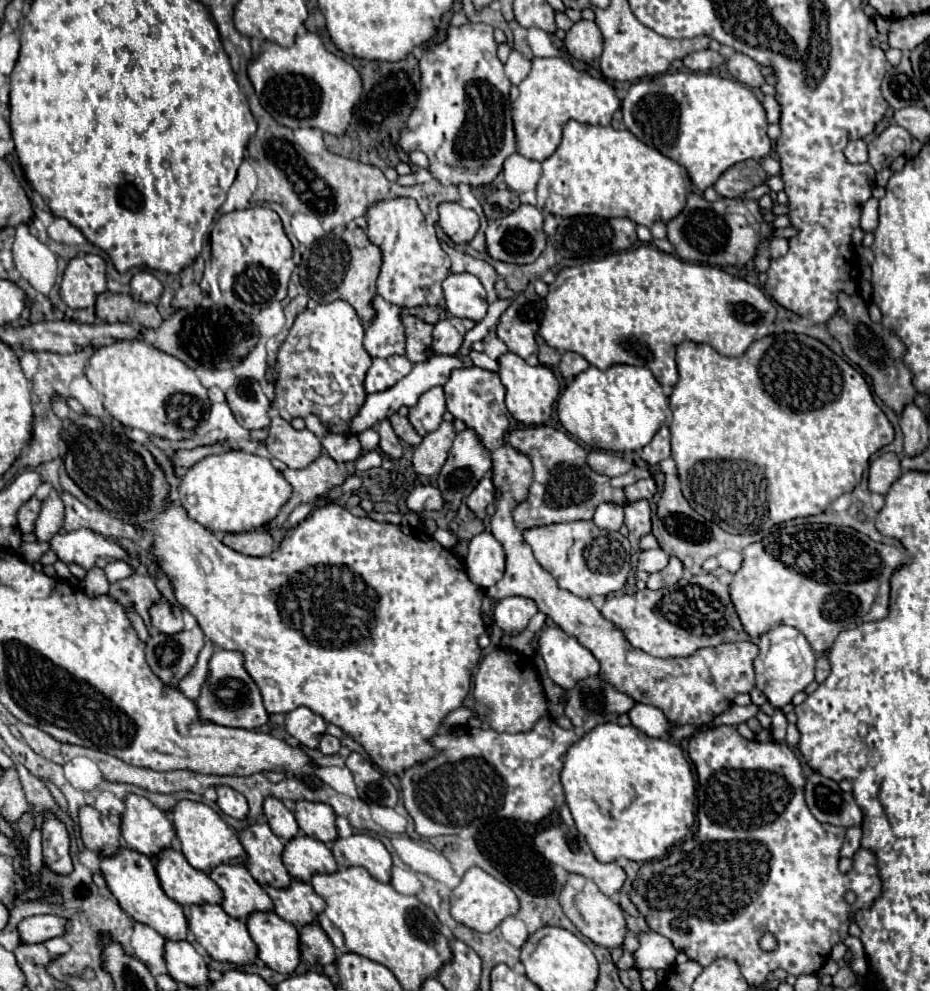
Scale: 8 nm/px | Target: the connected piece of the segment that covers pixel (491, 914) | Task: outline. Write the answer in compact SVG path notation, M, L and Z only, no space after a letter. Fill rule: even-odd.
M469 868L463 874L461 884L451 892L451 916L459 924L465 924L467 928L477 932L491 932L495 926L499 926L501 920L517 914L517 910L519 910L519 902L513 890L507 884L493 878L491 874L483 872L481 868Z

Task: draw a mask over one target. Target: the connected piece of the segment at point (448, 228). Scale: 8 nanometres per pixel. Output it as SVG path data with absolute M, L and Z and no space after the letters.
M443 202L439 206L439 226L455 244L467 244L479 230L479 216L457 202Z

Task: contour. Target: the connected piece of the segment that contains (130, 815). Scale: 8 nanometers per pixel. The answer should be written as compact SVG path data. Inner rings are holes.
M127 794L125 812L121 814L123 842L145 856L155 856L159 850L169 848L175 838L173 824L167 814L151 800L137 794Z

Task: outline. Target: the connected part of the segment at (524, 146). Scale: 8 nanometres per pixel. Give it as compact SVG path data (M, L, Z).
M533 58L527 78L519 84L519 96L513 102L513 126L517 136L517 152L529 160L543 162L561 142L561 130L567 120L609 126L621 100L605 78L593 78L589 72L573 68L571 62L553 58Z

